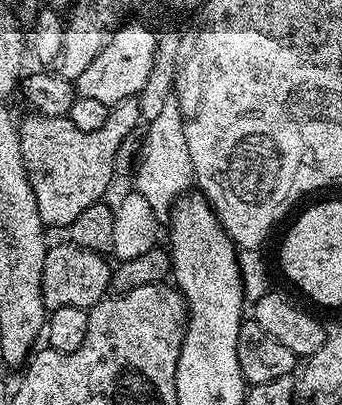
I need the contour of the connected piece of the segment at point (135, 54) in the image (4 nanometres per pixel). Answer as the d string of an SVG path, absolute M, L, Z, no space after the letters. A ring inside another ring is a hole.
M122 24L112 30L109 42L91 59L91 67L79 75L75 82L76 92L87 99L99 99L99 103L107 103L111 107L118 105L123 99L136 97L143 91L147 79L151 76L151 63L155 63L155 47L157 33L145 25Z

